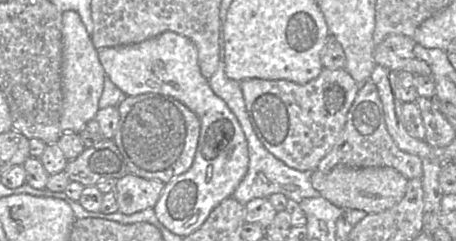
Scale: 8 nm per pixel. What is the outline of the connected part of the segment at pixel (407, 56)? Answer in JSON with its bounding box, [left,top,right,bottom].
[373,34,416,70]

